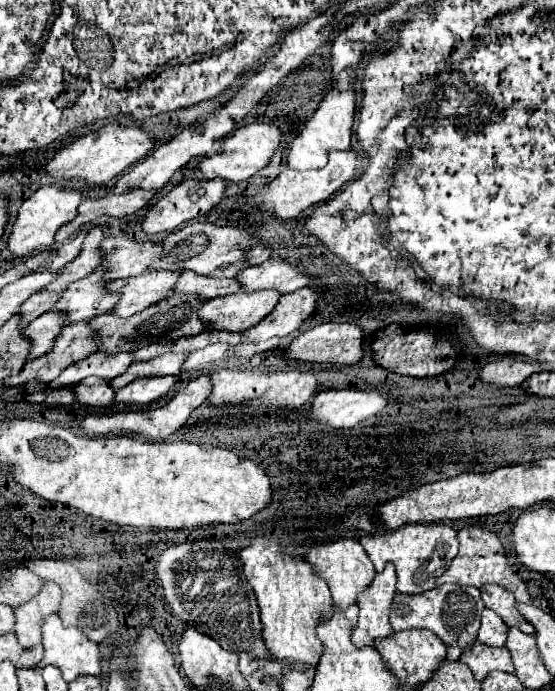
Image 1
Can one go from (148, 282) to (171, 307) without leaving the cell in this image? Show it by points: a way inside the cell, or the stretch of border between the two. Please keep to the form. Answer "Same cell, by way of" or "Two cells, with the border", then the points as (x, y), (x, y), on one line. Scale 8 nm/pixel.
Two cells, with the border (112, 312), (124, 318), (135, 316), (146, 310), (146, 308), (156, 305), (160, 300), (173, 296), (175, 293)

